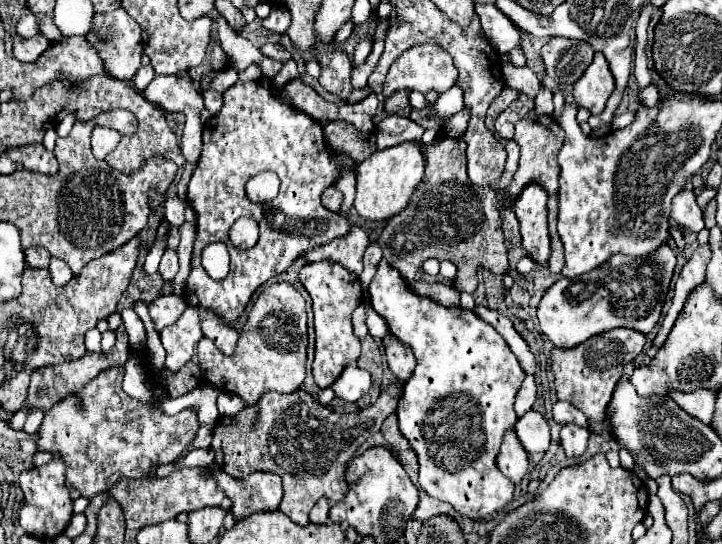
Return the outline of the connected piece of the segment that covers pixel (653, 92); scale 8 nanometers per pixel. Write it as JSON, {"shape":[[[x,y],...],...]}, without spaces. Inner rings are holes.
{"shape":[[[647,86],[645,90],[641,90],[639,92],[639,98],[641,98],[641,102],[645,102],[651,108],[661,102],[661,94],[659,94],[659,90],[655,86]]]}

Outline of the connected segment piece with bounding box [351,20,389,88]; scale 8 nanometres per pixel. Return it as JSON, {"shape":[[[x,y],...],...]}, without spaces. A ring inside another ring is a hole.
{"shape":[[[381,20],[379,28],[377,28],[377,32],[375,32],[375,40],[373,40],[373,50],[371,50],[371,54],[367,56],[367,60],[365,60],[363,64],[355,66],[353,72],[351,72],[351,84],[353,84],[353,88],[363,88],[363,86],[367,84],[369,74],[373,72],[373,68],[377,66],[377,62],[379,62],[379,58],[381,58],[383,38],[385,38],[385,34],[387,34],[387,28],[389,28],[389,22],[387,22],[387,20]]]}

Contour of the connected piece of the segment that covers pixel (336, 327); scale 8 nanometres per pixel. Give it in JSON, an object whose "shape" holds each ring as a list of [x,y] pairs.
{"shape":[[[311,262],[299,272],[299,278],[313,298],[313,312],[315,312],[317,344],[315,344],[313,378],[319,388],[327,388],[331,386],[331,382],[335,382],[335,378],[339,378],[339,374],[347,364],[359,358],[361,342],[353,334],[351,312],[361,304],[363,288],[355,274],[351,274],[341,264],[335,262]]]}

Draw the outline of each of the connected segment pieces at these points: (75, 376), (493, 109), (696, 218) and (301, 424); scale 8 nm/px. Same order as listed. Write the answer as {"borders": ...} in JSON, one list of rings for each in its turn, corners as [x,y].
{"borders":[[[[119,326],[117,330],[117,344],[113,348],[113,352],[109,354],[91,354],[87,352],[83,358],[77,358],[77,360],[67,360],[59,366],[43,366],[39,370],[33,370],[31,374],[31,384],[29,384],[29,396],[25,400],[25,404],[29,408],[41,408],[41,410],[49,410],[51,406],[55,406],[57,402],[61,402],[63,398],[71,396],[71,394],[77,394],[85,384],[89,384],[101,370],[105,368],[111,368],[111,366],[125,366],[127,364],[127,356],[131,354],[131,346],[129,346],[129,336],[127,336],[127,330],[125,326]]],[[[503,88],[503,92],[491,102],[491,106],[489,106],[489,110],[487,110],[487,118],[485,118],[485,124],[487,124],[487,128],[493,133],[493,135],[497,138],[497,132],[495,131],[495,118],[511,104],[511,102],[515,102],[515,98],[519,98],[519,92],[517,90],[513,90],[513,88]]],[[[681,190],[675,198],[673,198],[673,210],[671,216],[677,224],[685,226],[691,232],[699,232],[705,228],[703,224],[703,212],[695,200],[693,190]]],[[[401,382],[389,386],[387,390],[381,392],[379,400],[371,404],[365,410],[359,410],[355,414],[337,414],[329,406],[319,404],[305,388],[299,392],[291,394],[279,394],[279,392],[267,392],[257,406],[245,406],[241,412],[235,416],[221,416],[215,424],[213,432],[213,442],[211,448],[215,450],[215,460],[217,464],[231,474],[233,478],[247,478],[251,472],[265,470],[279,474],[283,478],[283,490],[285,490],[285,500],[283,500],[283,514],[287,514],[297,526],[307,526],[309,524],[309,512],[315,506],[319,498],[327,498],[329,502],[341,502],[347,494],[347,482],[345,482],[345,466],[347,462],[355,456],[359,448],[359,430],[361,430],[361,444],[377,434],[381,430],[381,424],[385,418],[395,412],[395,406],[399,402],[401,394]]]]}

